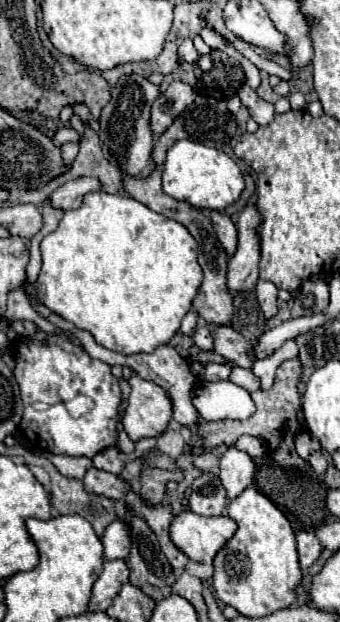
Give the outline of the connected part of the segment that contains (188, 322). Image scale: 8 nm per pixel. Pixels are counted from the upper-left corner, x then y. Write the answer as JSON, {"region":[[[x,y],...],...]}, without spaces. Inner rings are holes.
{"region":[[[189,311],[189,313],[183,317],[183,321],[181,321],[179,333],[181,333],[181,335],[191,335],[193,329],[195,329],[195,323],[197,323],[197,313],[195,313],[195,311]]]}

